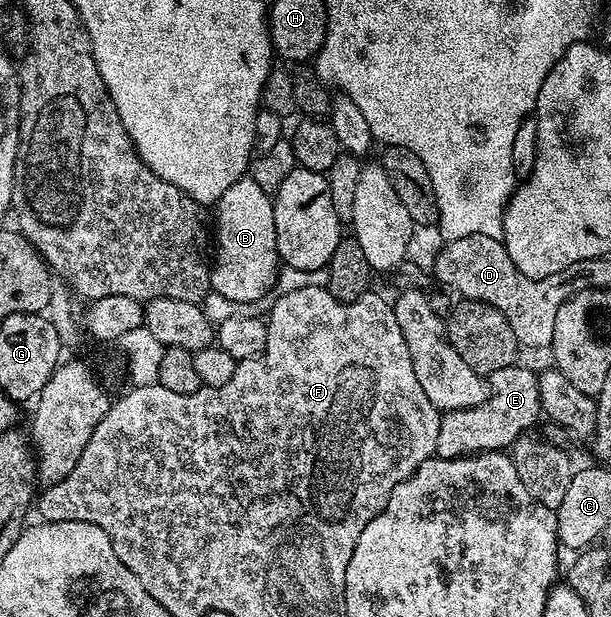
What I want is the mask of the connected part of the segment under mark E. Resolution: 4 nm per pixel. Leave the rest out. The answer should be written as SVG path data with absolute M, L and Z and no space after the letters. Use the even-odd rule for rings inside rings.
M516 363L507 369L496 370L490 375L490 397L483 404L467 410L453 410L442 414L434 451L438 458L457 459L470 454L480 454L482 451L506 450L512 446L518 436L526 434L532 428L530 426L542 414L541 402L539 401L538 374L522 365Z

